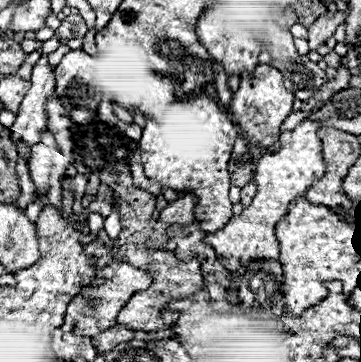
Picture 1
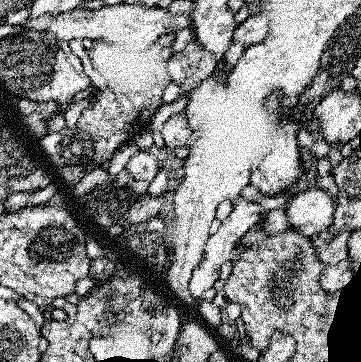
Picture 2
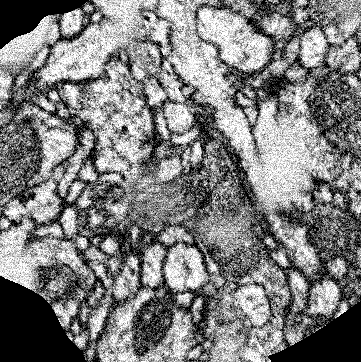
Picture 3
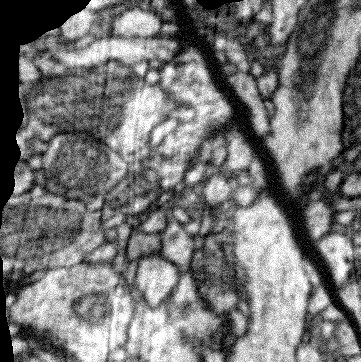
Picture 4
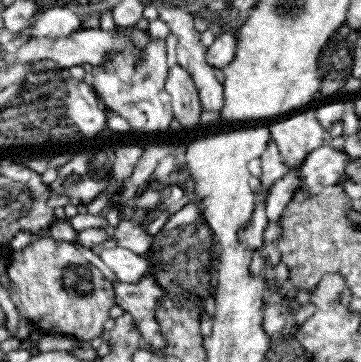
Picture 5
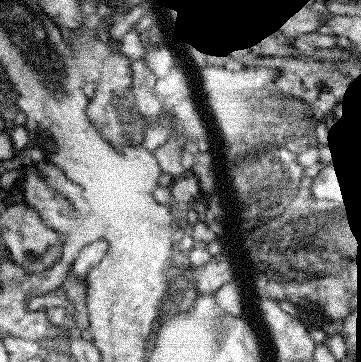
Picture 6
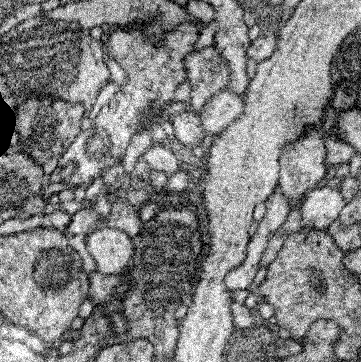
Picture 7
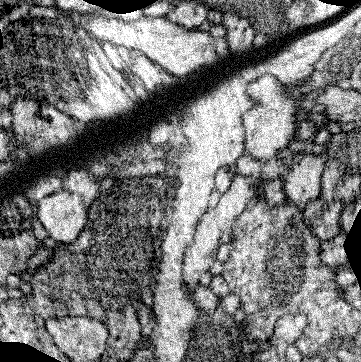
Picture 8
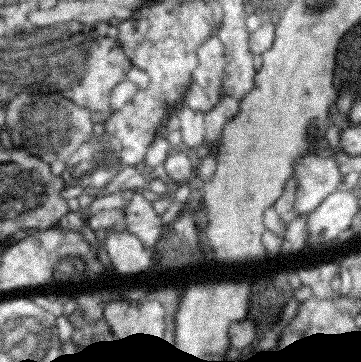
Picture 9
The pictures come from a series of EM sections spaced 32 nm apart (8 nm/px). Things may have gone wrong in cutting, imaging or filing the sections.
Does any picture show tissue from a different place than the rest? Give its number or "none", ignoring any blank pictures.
1

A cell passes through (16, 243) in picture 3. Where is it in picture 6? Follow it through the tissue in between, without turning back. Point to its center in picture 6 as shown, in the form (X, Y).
(328, 184)

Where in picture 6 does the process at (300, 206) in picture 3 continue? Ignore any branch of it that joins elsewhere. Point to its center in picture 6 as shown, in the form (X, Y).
(83, 352)

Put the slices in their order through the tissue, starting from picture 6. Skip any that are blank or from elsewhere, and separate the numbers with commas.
6, 4, 9, 5, 7, 2, 8, 3

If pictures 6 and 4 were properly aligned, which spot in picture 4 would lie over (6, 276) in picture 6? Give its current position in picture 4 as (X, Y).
(353, 302)

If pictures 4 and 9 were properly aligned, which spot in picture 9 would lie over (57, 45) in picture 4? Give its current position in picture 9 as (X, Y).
(28, 3)

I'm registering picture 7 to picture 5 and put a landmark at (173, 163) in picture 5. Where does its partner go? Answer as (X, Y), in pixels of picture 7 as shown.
(183, 186)

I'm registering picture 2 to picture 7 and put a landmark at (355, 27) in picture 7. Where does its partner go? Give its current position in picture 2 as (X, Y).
(355, 11)

